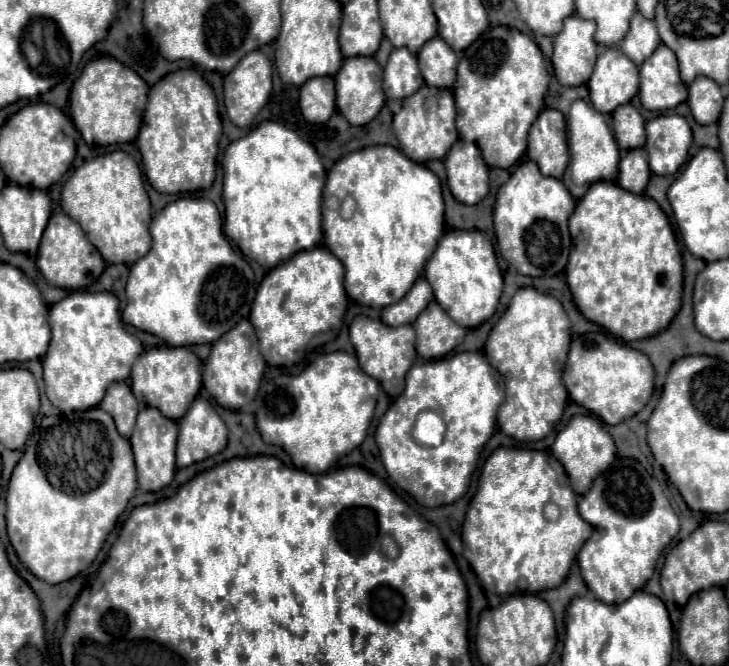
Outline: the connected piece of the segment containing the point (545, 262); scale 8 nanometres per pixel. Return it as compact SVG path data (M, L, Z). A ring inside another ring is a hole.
M524 161L498 189L494 205L494 231L502 257L522 275L554 277L564 271L572 247L568 217L576 201L560 179L544 177L534 161Z

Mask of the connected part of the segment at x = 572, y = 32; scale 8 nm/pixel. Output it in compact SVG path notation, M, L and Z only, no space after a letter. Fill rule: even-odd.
M566 17L562 31L554 37L552 65L562 85L584 85L596 63L596 23L580 17Z

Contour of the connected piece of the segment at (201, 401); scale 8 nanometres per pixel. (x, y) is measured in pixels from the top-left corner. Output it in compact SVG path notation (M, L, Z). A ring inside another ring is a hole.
M196 397L188 413L178 421L176 465L188 467L190 463L204 461L220 453L228 443L228 429L208 399Z

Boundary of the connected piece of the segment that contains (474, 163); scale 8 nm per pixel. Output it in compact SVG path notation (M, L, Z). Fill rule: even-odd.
M458 139L446 155L446 175L452 195L466 205L476 205L488 193L488 165L474 143Z

